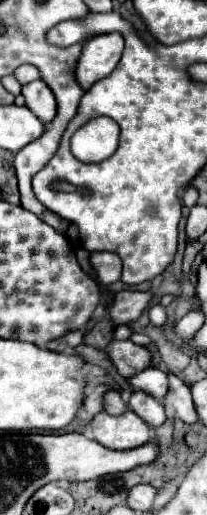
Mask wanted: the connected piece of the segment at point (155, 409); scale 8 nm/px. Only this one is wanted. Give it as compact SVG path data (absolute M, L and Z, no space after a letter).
M133 392L131 400L129 400L129 408L151 428L157 428L165 422L163 404L145 392Z

